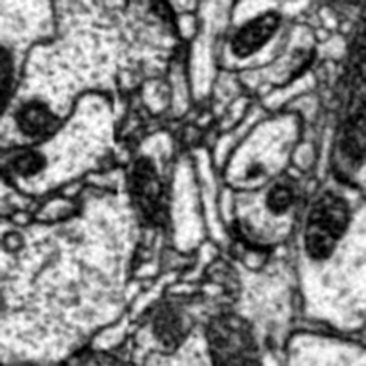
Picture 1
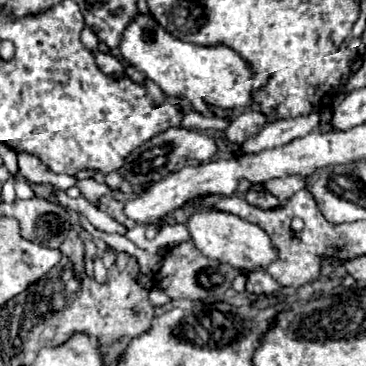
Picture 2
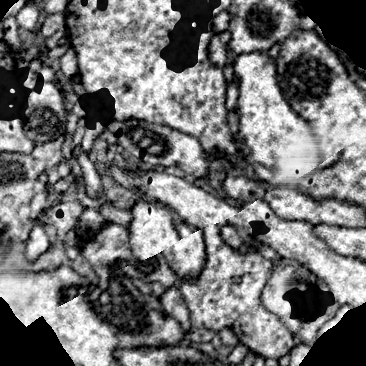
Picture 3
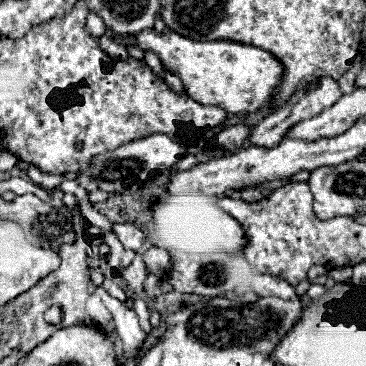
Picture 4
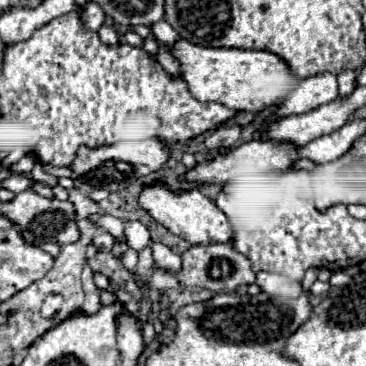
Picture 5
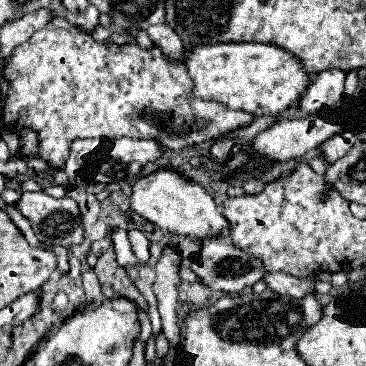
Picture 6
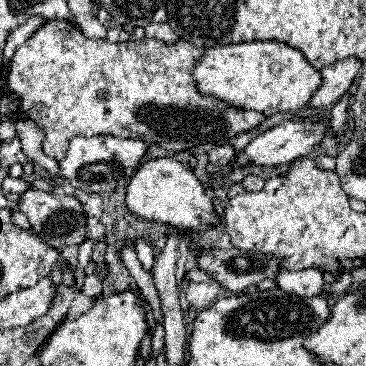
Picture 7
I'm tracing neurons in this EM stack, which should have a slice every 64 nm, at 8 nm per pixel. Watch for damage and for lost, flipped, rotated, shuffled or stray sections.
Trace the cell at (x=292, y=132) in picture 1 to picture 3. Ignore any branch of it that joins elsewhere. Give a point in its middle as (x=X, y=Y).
(x=154, y=242)

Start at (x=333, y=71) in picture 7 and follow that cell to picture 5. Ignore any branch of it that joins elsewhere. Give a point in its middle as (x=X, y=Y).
(x=321, y=89)

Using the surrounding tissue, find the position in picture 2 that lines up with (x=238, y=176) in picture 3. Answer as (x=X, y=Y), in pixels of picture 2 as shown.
(x=228, y=125)

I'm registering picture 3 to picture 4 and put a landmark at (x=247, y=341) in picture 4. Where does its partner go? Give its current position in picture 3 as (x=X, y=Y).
(x=125, y=333)

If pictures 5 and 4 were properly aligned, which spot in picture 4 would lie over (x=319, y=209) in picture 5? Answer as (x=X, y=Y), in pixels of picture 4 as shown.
(x=320, y=212)

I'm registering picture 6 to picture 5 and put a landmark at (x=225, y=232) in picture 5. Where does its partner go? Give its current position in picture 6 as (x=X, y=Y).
(x=229, y=233)

